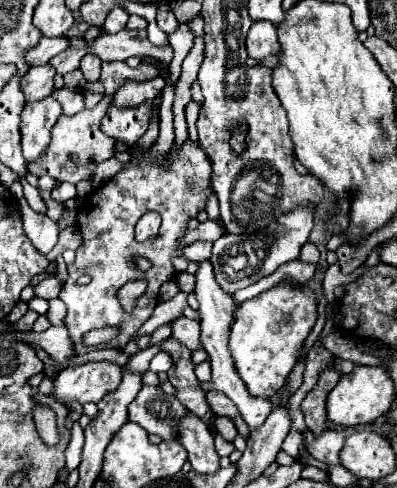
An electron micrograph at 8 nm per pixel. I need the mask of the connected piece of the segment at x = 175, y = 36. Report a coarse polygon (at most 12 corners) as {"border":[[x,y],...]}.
{"border":[[187,24],[167,34],[174,56],[170,81],[176,84],[183,58],[193,48],[195,34]]}

